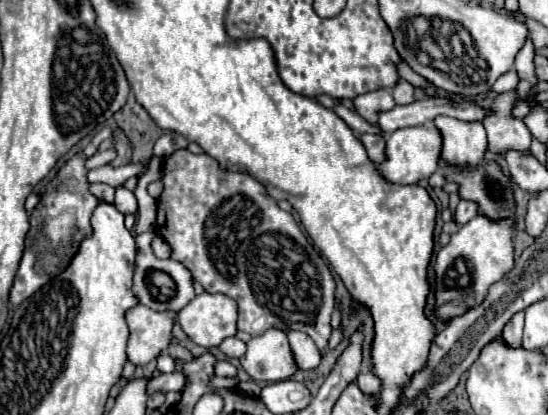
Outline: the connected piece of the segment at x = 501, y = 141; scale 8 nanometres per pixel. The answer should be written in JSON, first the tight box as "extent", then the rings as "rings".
{"extent":[477,93,531,155],"rings":[[[501,93],[495,99],[477,101],[481,107],[493,111],[491,117],[483,121],[489,137],[489,149],[497,155],[505,155],[507,151],[525,153],[531,147],[531,133],[527,131],[521,119],[511,117],[511,105],[517,101],[517,93]]]}

